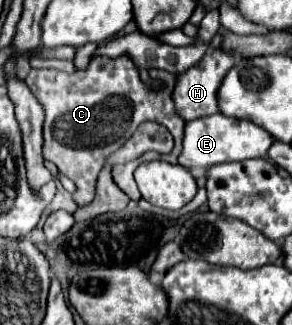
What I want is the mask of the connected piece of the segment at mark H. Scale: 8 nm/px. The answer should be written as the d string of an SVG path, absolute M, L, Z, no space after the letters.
M214 49L204 55L200 65L194 65L186 73L178 75L178 83L174 89L174 103L176 103L178 115L184 121L194 121L194 119L220 111L218 109L218 89L222 85L222 79L226 77L226 73L232 69L232 65L234 65L234 57L230 53L224 53L222 49Z

